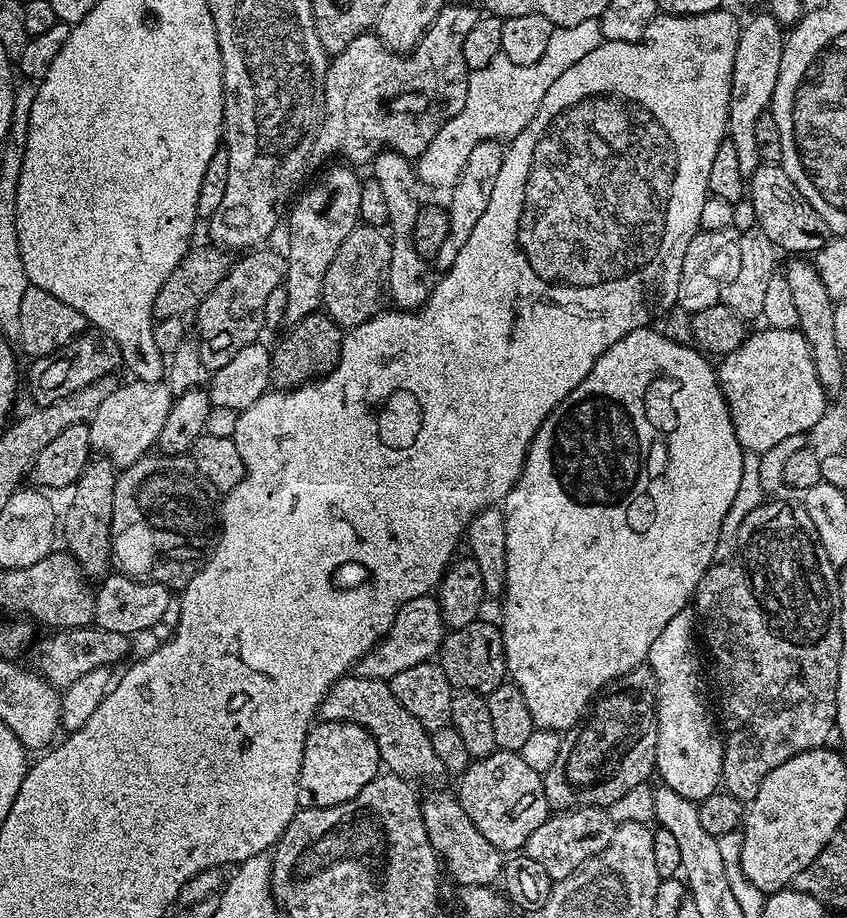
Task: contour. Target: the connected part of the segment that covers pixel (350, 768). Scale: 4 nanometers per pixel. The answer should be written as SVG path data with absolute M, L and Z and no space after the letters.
M320 720L308 729L298 778L300 808L328 808L349 802L368 782L381 774L380 751L372 735L350 722Z

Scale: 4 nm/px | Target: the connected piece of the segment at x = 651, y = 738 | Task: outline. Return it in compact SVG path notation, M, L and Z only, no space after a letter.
M641 666L635 668L634 670L630 670L626 675L620 676L616 680L612 681L611 684L608 685L607 688L601 691L600 695L596 697L594 703L591 705L590 711L587 713L586 719L577 724L575 728L568 729L567 732L563 733L562 739L560 741L560 749L558 750L558 759L554 761L554 766L550 766L550 770L546 773L543 773L544 777L544 793L546 794L546 802L548 803L549 809L553 813L558 812L571 812L574 808L602 808L607 809L608 805L613 804L614 802L618 802L618 798L622 798L622 794L627 794L629 790L634 790L634 786L638 786L639 784L645 783L649 778L648 775L653 775L656 772L656 747L658 746L658 718L656 717L656 679L654 678L654 674L652 673L651 668L647 666Z

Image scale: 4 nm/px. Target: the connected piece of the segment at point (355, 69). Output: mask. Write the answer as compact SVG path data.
M448 2L407 54L391 52L371 31L335 53L324 75L324 102L313 153L343 158L352 166L367 165L385 149L420 157L441 126L466 106L468 72L462 70L462 46L480 18L481 13L467 2Z

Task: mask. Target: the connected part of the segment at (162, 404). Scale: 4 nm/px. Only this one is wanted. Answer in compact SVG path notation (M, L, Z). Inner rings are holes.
M141 380L127 383L117 386L87 423L93 453L111 460L120 470L130 467L138 462L138 458L153 451L174 399L167 383L151 384Z

